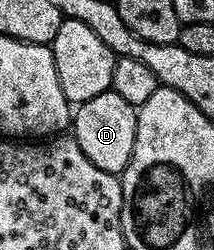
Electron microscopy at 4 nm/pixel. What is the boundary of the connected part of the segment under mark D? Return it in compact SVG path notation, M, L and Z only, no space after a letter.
M107 90L102 92L102 96L94 96L94 100L86 100L75 107L70 130L76 143L94 166L120 176L128 167L128 161L134 148L136 112L137 107L122 100L122 96L118 96L115 90Z

